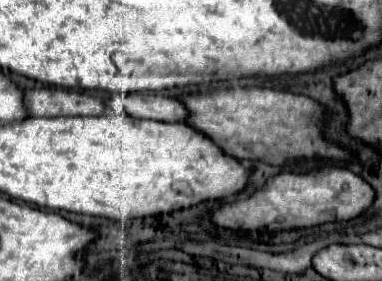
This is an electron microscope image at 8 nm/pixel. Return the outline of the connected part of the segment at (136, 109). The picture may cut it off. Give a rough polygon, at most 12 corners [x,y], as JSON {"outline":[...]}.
{"outline":[[113,94],[111,114],[125,110],[135,118],[181,122],[187,108],[163,94]]}

